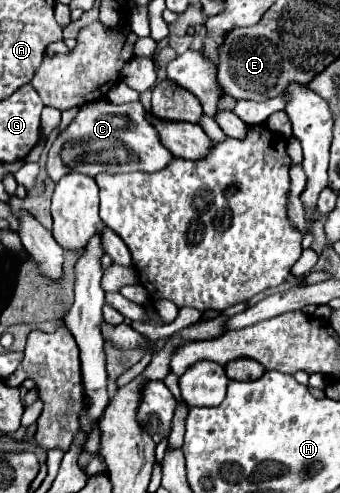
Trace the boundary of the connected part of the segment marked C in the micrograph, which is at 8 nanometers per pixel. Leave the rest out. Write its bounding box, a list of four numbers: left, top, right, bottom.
[46,101,174,183]

